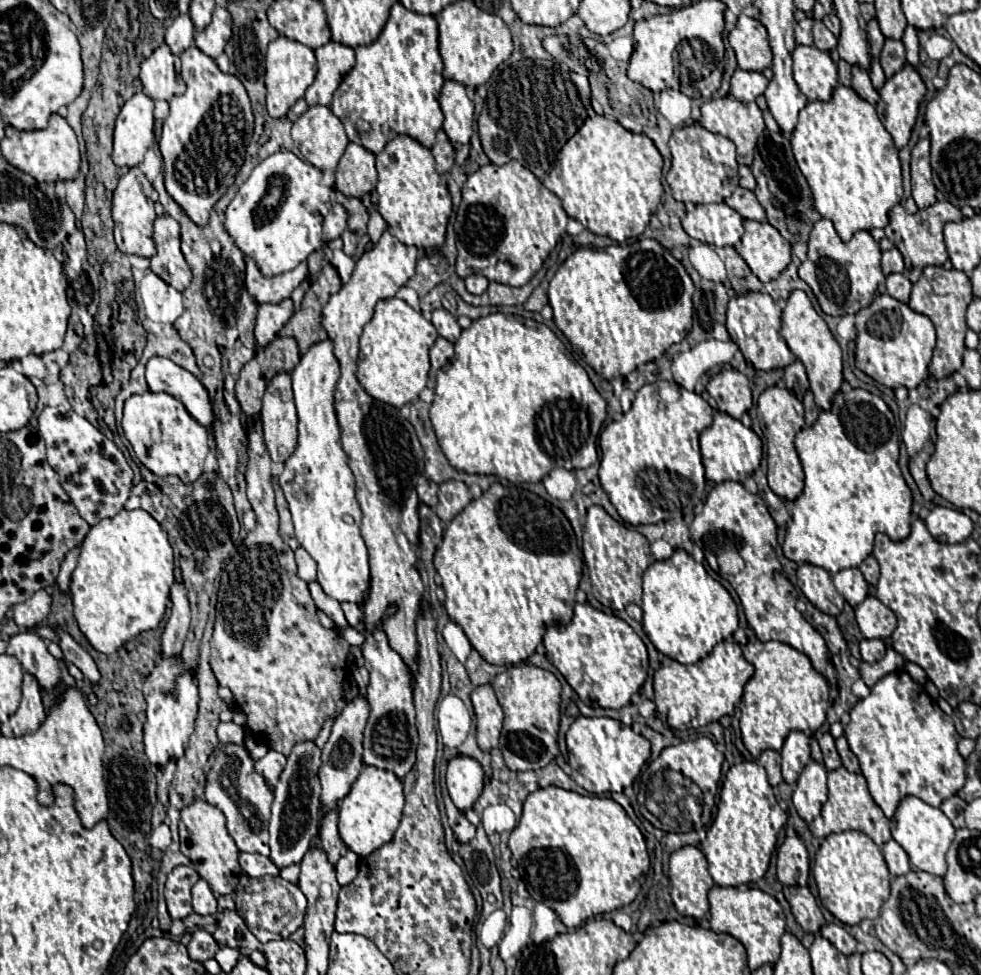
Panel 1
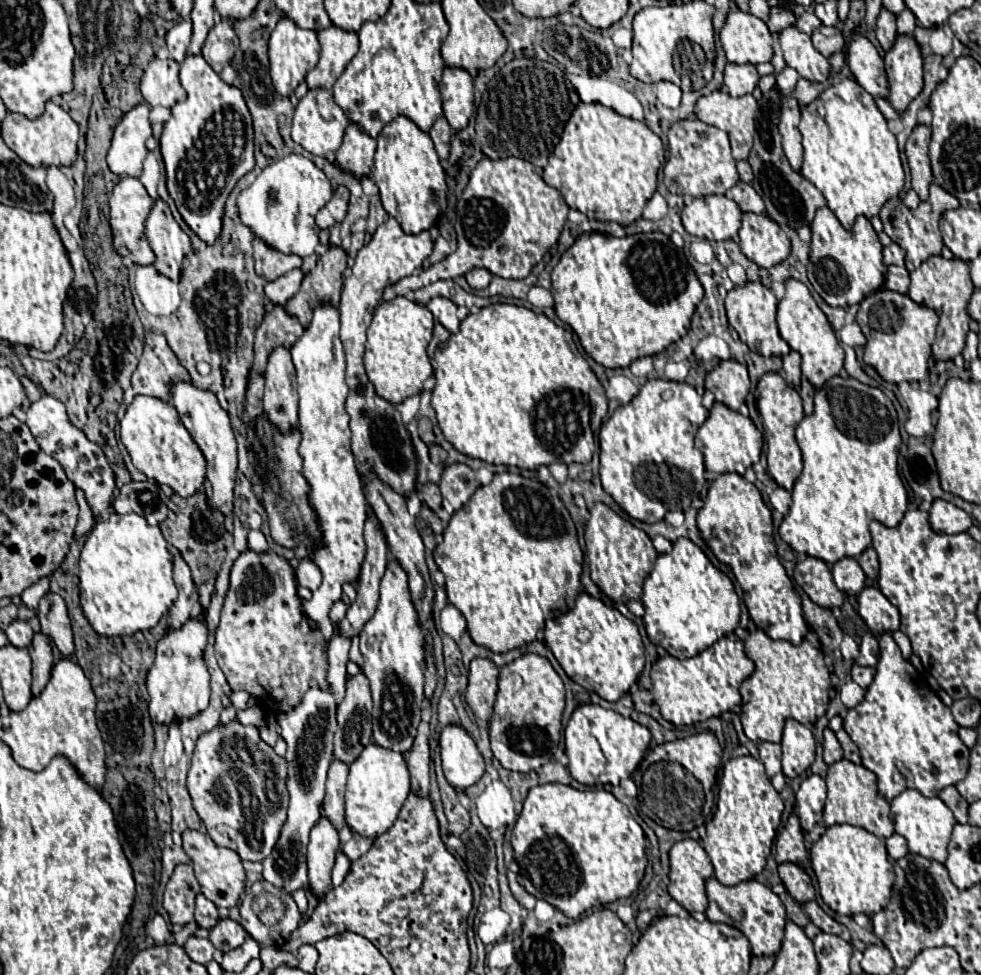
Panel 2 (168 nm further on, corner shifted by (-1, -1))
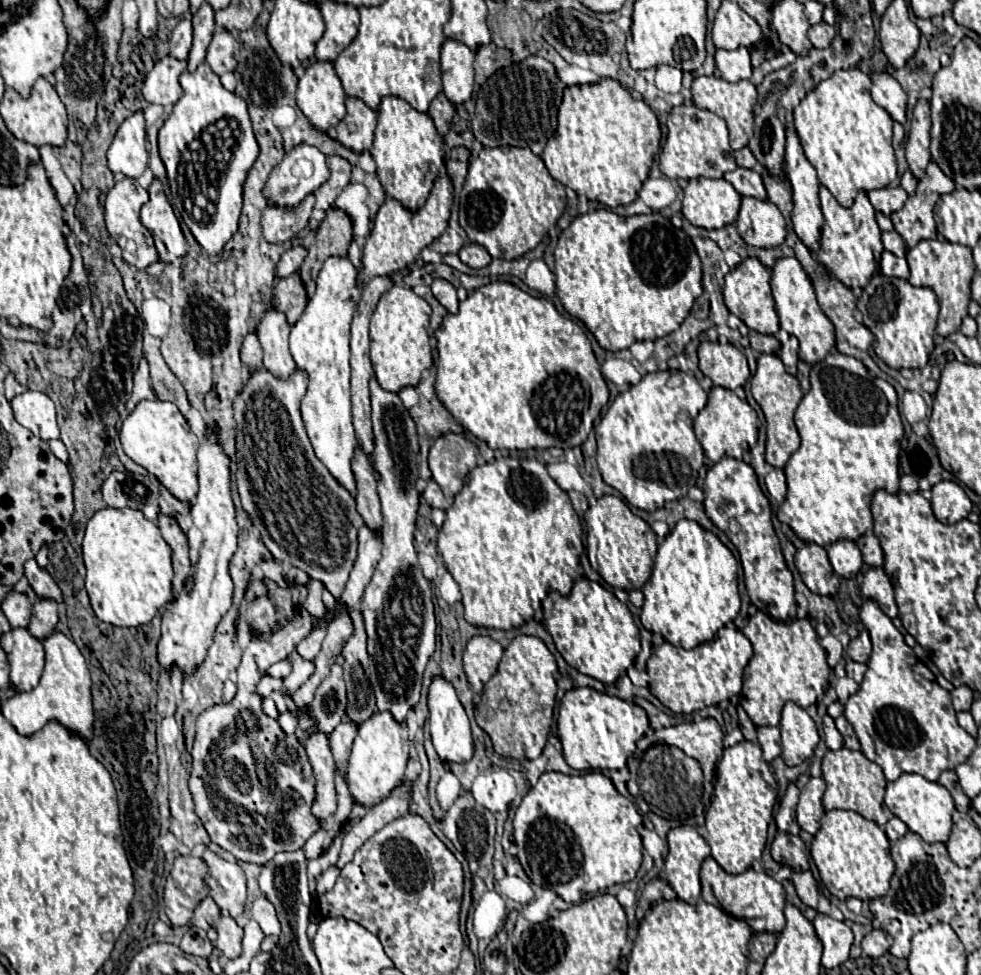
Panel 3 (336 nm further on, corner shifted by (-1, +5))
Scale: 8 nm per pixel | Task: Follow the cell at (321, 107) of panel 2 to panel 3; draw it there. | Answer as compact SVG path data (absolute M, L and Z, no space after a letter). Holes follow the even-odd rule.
M314 60L302 74L296 90L296 102L306 118L322 132L336 126L344 114L346 94L342 82L328 60Z

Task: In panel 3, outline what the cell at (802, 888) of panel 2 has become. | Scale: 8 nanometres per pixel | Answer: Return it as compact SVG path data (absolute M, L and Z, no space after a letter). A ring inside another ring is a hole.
M776 832L770 852L772 852L772 858L780 862L782 866L808 870L808 854L806 854L806 846L800 836Z

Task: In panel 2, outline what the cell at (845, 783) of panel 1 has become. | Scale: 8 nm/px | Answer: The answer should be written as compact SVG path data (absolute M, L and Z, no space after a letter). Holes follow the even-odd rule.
M840 760L828 768L826 784L828 784L828 798L826 798L821 825L830 828L834 824L852 824L852 826L860 826L868 830L870 834L882 840L894 834L894 822L890 818L890 804L884 798L880 798L878 788L876 788L876 776L870 770L866 770L864 766L856 766L852 762Z

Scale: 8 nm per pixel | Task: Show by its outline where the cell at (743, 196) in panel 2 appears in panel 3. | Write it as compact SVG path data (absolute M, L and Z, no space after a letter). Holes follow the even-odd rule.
M736 168L732 172L726 172L724 178L740 192L742 196L754 196L758 200L766 200L766 188L762 182L762 176L756 170L750 168Z

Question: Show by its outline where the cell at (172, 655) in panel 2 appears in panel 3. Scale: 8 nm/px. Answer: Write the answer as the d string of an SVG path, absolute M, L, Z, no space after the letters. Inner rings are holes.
M208 432L202 446L198 448L198 496L190 504L192 526L188 530L190 546L190 572L180 596L166 606L162 616L162 638L158 642L160 670L166 666L178 666L184 674L194 672L206 656L206 648L214 636L214 628L220 618L232 606L234 584L228 574L228 562L236 552L236 512L230 496L228 456L222 452L214 432Z

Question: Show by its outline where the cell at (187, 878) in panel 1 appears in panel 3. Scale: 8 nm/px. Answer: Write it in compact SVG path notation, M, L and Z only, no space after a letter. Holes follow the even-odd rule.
M178 856L164 888L166 916L174 926L184 926L192 920L194 908L208 896L206 884L208 866L202 858Z

